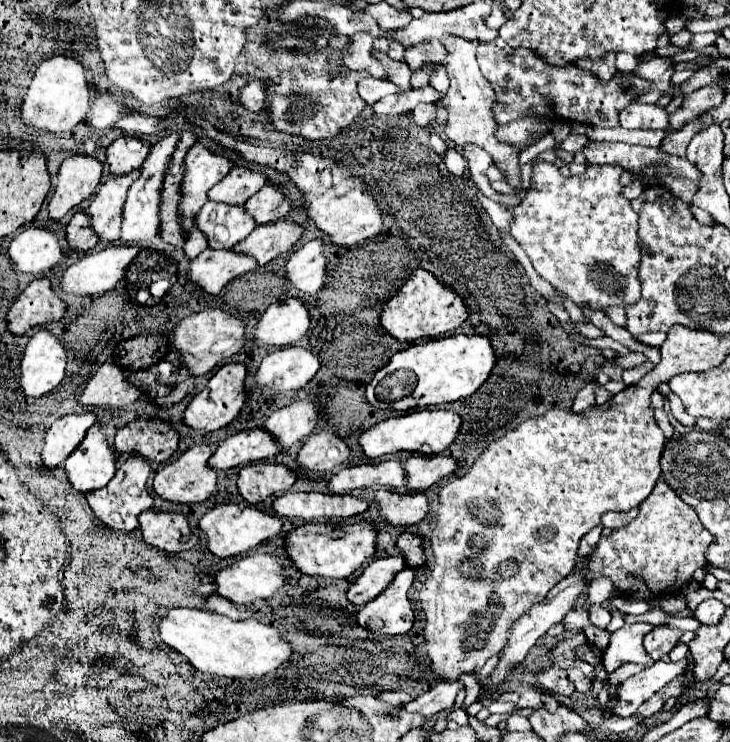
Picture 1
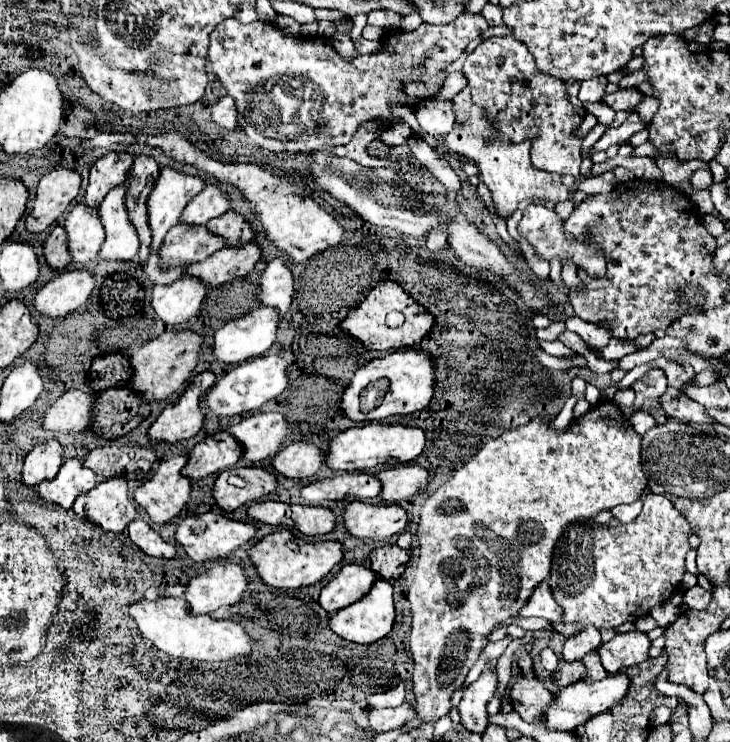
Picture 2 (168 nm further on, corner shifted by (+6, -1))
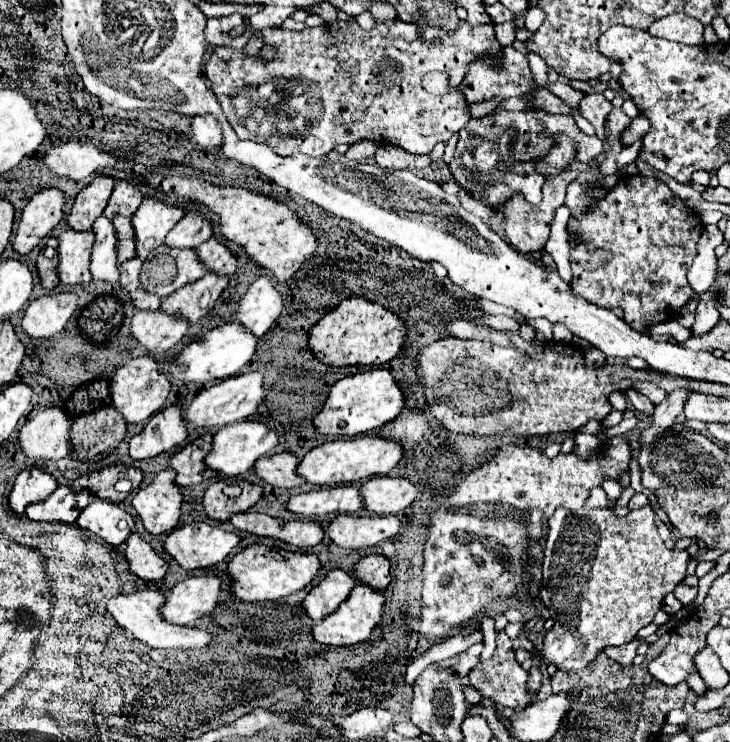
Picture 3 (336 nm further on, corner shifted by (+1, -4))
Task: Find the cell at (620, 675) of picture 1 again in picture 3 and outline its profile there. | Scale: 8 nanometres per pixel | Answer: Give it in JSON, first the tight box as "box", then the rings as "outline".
{"box":[605,641,639,665],"outline":[[[631,641],[631,643],[625,643],[625,645],[619,645],[619,647],[605,647],[605,655],[613,661],[617,661],[619,665],[631,665],[633,657],[637,655],[637,647],[639,647],[639,641]]]}

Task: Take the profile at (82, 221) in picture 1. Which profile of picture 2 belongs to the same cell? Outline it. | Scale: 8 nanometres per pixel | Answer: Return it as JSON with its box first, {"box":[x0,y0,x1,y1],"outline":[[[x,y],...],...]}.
{"box":[44,226,72,270],"outline":[[[54,226],[50,236],[44,240],[44,256],[46,256],[46,262],[56,270],[64,270],[72,262],[64,226]]]}

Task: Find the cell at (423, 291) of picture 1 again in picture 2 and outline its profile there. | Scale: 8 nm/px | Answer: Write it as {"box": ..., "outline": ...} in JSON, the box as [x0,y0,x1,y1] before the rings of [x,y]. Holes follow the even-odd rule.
{"box":[340,280,434,350],"outline":[[[384,280],[380,282],[374,290],[368,292],[368,296],[360,302],[358,308],[354,308],[342,322],[340,328],[344,332],[348,332],[350,336],[358,338],[368,350],[396,350],[396,348],[404,348],[404,346],[414,346],[418,344],[432,328],[434,328],[434,316],[422,306],[418,304],[398,282],[394,280]],[[398,310],[404,314],[404,324],[398,328],[390,328],[386,324],[386,316]]]}

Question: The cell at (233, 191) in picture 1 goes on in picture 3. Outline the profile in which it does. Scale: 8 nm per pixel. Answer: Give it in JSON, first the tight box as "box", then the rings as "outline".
{"box":[165,213,211,249],"outline":[[[187,213],[165,237],[167,247],[177,249],[195,249],[211,237],[211,225],[199,213]]]}

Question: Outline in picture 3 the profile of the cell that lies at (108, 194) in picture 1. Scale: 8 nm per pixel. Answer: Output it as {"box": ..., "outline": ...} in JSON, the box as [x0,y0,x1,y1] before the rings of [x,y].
{"box":[59,229,95,285],"outline":[[[63,229],[59,235],[59,281],[63,285],[85,285],[91,283],[89,273],[89,255],[91,255],[91,243],[95,235],[93,231],[69,231]]]}

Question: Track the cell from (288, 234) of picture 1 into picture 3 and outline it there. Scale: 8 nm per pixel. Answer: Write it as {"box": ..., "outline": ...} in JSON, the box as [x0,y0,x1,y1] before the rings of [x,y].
{"box":[161,275,229,325],"outline":[[[205,275],[195,283],[189,283],[187,287],[181,287],[181,291],[175,291],[175,295],[169,295],[161,303],[161,311],[165,315],[187,319],[189,325],[195,325],[201,317],[205,317],[215,301],[219,299],[221,291],[227,287],[229,277],[221,275]]]}

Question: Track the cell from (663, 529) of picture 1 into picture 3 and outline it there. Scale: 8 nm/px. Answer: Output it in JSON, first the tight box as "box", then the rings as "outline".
{"box":[541,505,689,671],"outline":[[[651,505],[639,509],[639,511],[631,511],[627,517],[617,517],[609,507],[605,509],[579,509],[579,511],[555,511],[549,519],[549,535],[547,535],[547,543],[545,543],[545,549],[543,549],[543,587],[541,587],[541,599],[545,603],[545,607],[549,609],[549,615],[551,619],[555,621],[555,625],[545,633],[543,637],[543,661],[547,665],[555,665],[559,671],[581,671],[583,667],[587,667],[595,657],[597,653],[607,647],[607,645],[623,645],[623,643],[629,643],[637,637],[637,631],[645,625],[649,625],[655,617],[655,613],[661,609],[661,603],[663,603],[663,597],[667,593],[671,593],[675,589],[675,585],[679,581],[685,579],[685,569],[687,569],[687,557],[689,553],[687,551],[673,551],[673,549],[667,549],[665,543],[661,541],[661,537],[657,535],[657,527],[655,527],[655,511],[651,509]]]}

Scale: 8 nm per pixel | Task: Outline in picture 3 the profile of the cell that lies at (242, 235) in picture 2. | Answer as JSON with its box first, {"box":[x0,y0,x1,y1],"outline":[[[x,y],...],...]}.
{"box":[195,239,237,275],"outline":[[[207,239],[199,247],[195,247],[197,259],[207,267],[209,273],[217,275],[233,275],[237,271],[237,261],[233,253],[217,239]]]}

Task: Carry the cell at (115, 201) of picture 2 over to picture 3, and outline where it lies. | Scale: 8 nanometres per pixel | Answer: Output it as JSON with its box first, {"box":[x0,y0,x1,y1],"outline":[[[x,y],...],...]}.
{"box":[91,215,119,283],"outline":[[[101,215],[93,223],[93,233],[95,233],[95,243],[91,251],[91,277],[93,281],[105,281],[105,283],[117,283],[119,271],[117,271],[117,261],[115,261],[115,229],[111,223]]]}

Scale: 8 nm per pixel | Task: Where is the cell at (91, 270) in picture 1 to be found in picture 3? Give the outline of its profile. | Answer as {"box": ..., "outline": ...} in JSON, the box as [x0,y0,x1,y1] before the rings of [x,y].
{"box":[21,293,77,339],"outline":[[[51,293],[35,299],[25,309],[21,327],[31,339],[49,339],[57,335],[77,309],[75,293]]]}

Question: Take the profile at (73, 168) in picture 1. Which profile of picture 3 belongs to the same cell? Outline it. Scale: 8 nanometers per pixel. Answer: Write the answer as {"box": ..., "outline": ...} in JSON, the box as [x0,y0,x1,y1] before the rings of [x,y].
{"box":[13,191,65,255],"outline":[[[37,191],[23,209],[17,225],[17,235],[13,239],[13,249],[19,255],[27,255],[31,249],[35,249],[47,237],[47,233],[63,219],[63,205],[65,195],[61,191]]]}

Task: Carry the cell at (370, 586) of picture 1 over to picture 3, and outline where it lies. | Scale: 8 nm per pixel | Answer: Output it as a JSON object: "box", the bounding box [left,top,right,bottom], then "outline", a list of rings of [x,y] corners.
{"box":[301,569,357,621],"outline":[[[341,569],[329,571],[325,579],[319,585],[315,585],[301,601],[305,615],[313,621],[321,621],[323,617],[331,615],[331,611],[335,611],[339,603],[347,599],[353,585],[357,585],[357,579],[347,571]]]}

